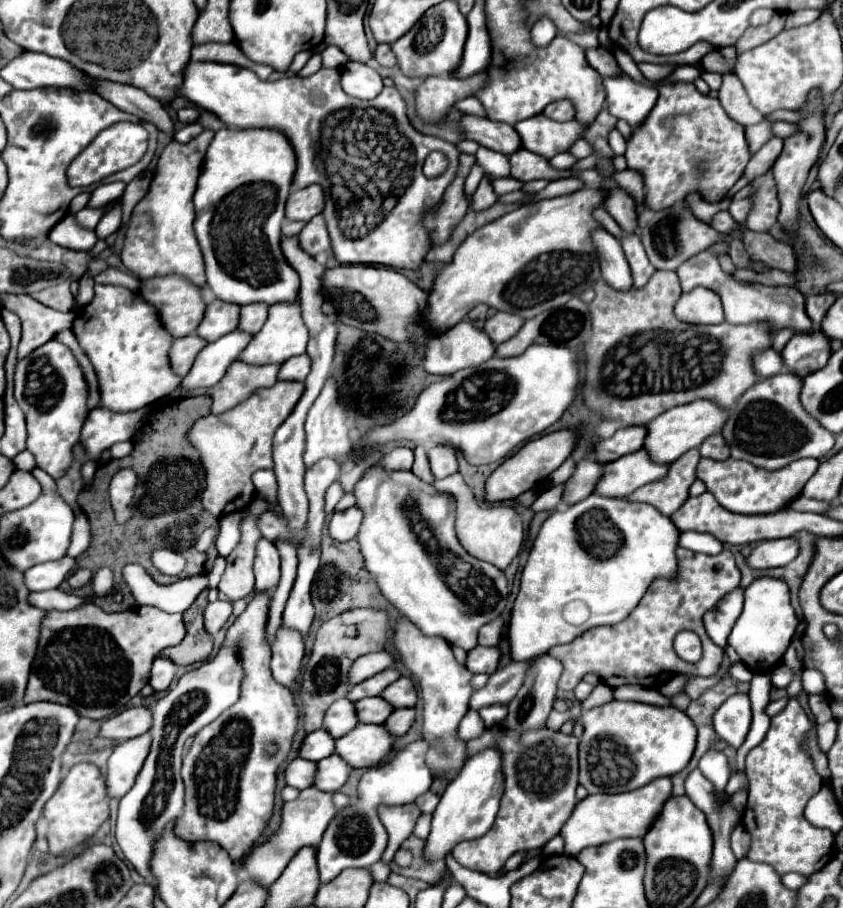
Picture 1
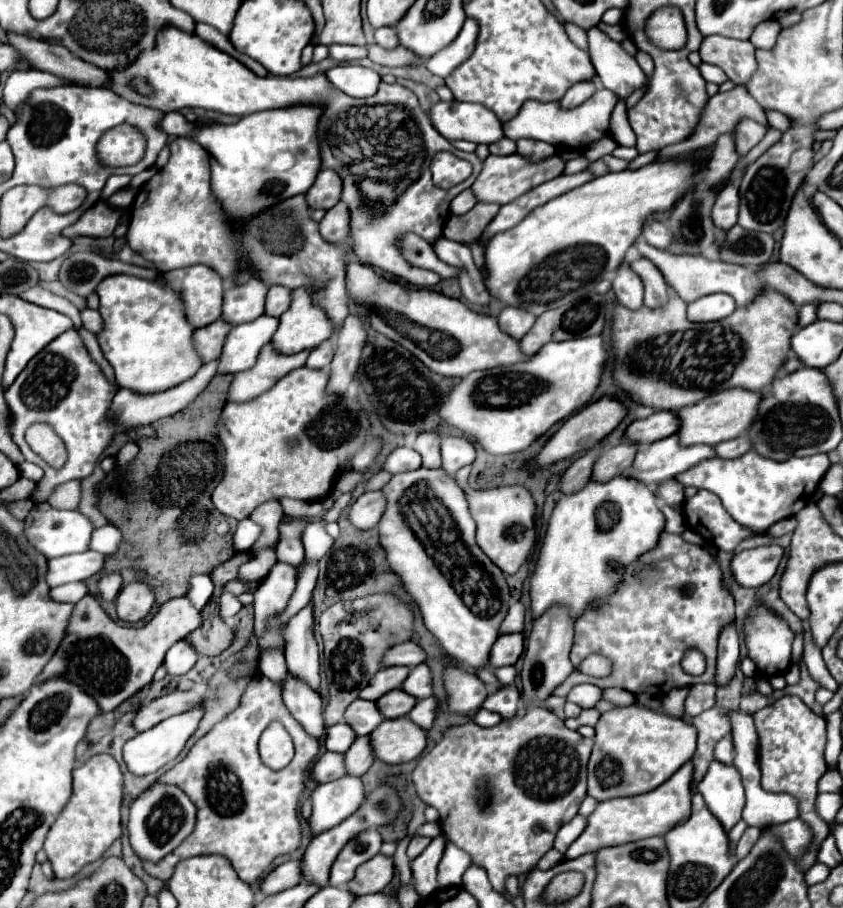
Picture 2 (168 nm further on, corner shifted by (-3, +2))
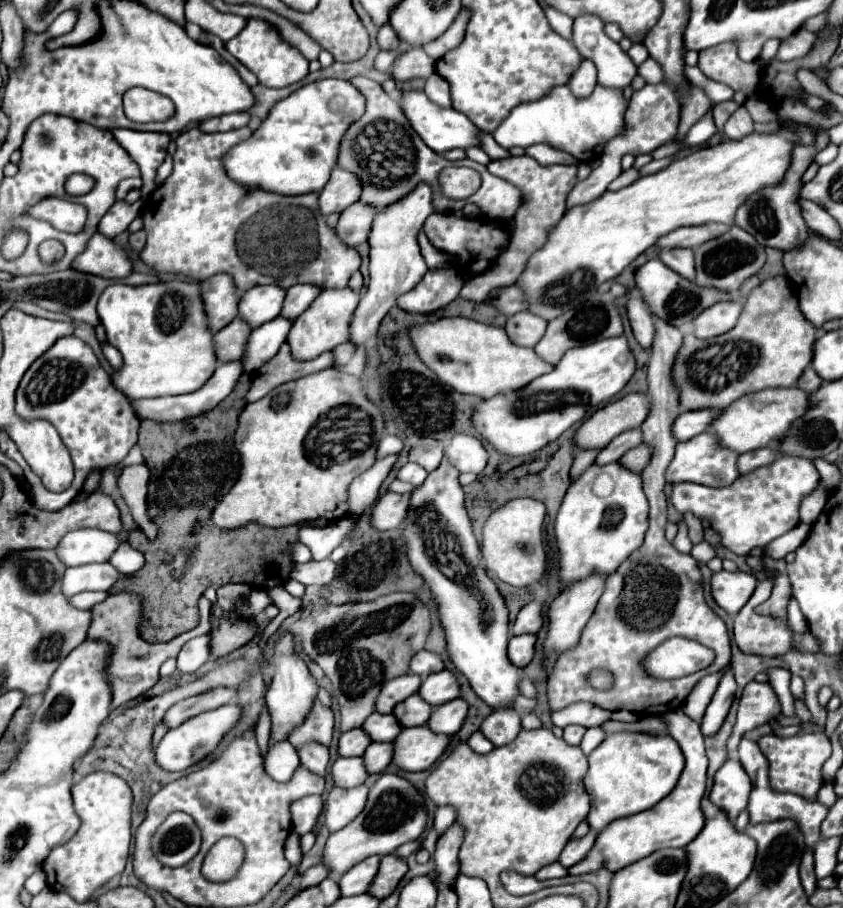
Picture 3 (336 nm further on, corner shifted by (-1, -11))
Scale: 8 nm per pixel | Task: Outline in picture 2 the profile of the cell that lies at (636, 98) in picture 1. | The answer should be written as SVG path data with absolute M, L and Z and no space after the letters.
M598 27L588 29L588 53L598 79L620 99L626 99L634 89L648 83L648 77L618 41L612 41Z

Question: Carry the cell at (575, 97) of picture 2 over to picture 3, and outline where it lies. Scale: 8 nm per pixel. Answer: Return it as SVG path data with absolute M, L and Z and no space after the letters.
M582 60L580 68L576 70L576 74L570 80L570 90L572 94L576 94L576 98L588 98L588 94L592 94L592 90L596 88L596 68L590 60Z

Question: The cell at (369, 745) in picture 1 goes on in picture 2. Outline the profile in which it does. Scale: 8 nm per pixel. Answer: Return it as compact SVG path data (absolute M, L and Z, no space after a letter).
M408 717L388 719L374 733L374 755L384 763L408 763L416 759L428 743L428 733Z

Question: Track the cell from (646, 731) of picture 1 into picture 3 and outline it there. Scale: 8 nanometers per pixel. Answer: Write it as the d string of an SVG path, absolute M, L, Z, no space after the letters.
M646 732L608 734L604 742L588 754L588 762L590 770L584 778L584 786L592 800L588 824L596 832L616 818L644 812L658 804L674 790L684 768L682 750L672 736Z

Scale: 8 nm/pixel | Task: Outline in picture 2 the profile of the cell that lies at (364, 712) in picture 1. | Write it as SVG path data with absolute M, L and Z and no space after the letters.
M394 689L392 693L386 693L382 699L378 699L376 703L382 709L382 715L386 719L396 719L396 717L408 715L414 709L414 705L418 703L418 699L404 693L402 689Z

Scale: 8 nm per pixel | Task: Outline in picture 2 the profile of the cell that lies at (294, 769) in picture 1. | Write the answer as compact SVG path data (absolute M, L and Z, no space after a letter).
M324 753L314 769L312 769L312 777L320 783L326 783L326 781L334 781L338 777L344 777L346 775L346 765L344 765L344 753Z

